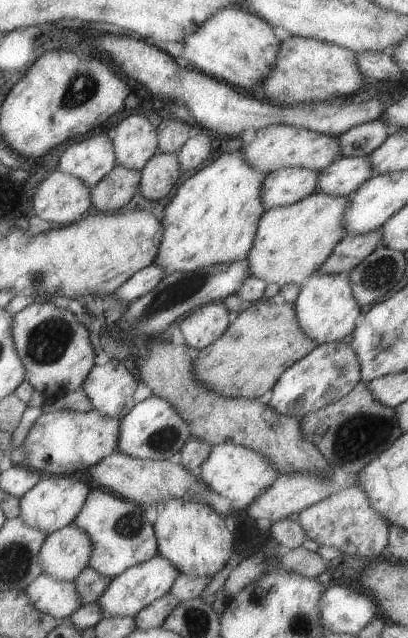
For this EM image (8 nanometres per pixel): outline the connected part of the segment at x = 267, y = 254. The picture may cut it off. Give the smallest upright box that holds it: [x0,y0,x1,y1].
[247,191,348,285]

